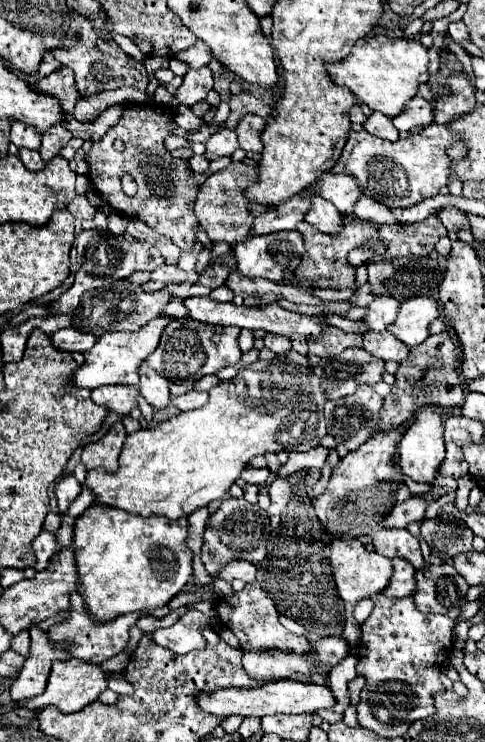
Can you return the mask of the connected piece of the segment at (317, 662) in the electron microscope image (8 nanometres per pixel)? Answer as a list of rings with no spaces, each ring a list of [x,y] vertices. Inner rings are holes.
[[[326,637],[326,639],[318,639],[312,643],[310,651],[304,655],[296,655],[296,653],[270,653],[270,651],[242,651],[242,665],[246,669],[246,673],[256,679],[258,683],[270,683],[270,681],[300,681],[300,683],[320,683],[326,685],[328,683],[328,671],[338,665],[346,655],[350,653],[350,647],[346,643],[346,639],[342,637]]]

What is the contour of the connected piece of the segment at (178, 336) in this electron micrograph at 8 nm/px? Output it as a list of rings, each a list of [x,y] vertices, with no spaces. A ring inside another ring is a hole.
[[[188,317],[172,319],[160,337],[158,349],[148,357],[150,365],[158,369],[174,369],[174,381],[184,383],[192,387],[200,377],[210,375],[220,371],[226,365],[236,365],[242,357],[242,351],[238,347],[238,327],[218,327],[218,325],[208,325],[200,323]]]

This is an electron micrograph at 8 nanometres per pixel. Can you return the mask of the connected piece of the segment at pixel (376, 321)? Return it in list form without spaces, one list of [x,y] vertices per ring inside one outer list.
[[[376,297],[368,307],[366,307],[366,315],[362,317],[362,321],[366,323],[366,327],[370,331],[384,331],[388,327],[388,323],[392,323],[392,319],[396,319],[396,311],[400,307],[402,301],[392,299],[392,297]]]

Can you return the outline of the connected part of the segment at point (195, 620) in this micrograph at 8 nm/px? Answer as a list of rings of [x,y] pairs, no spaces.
[[[186,611],[186,621],[180,619],[176,625],[172,625],[170,629],[157,629],[152,635],[152,639],[156,644],[186,655],[194,649],[204,649],[206,641],[200,633],[200,627],[210,625],[212,619],[206,615],[200,615],[198,611]]]

